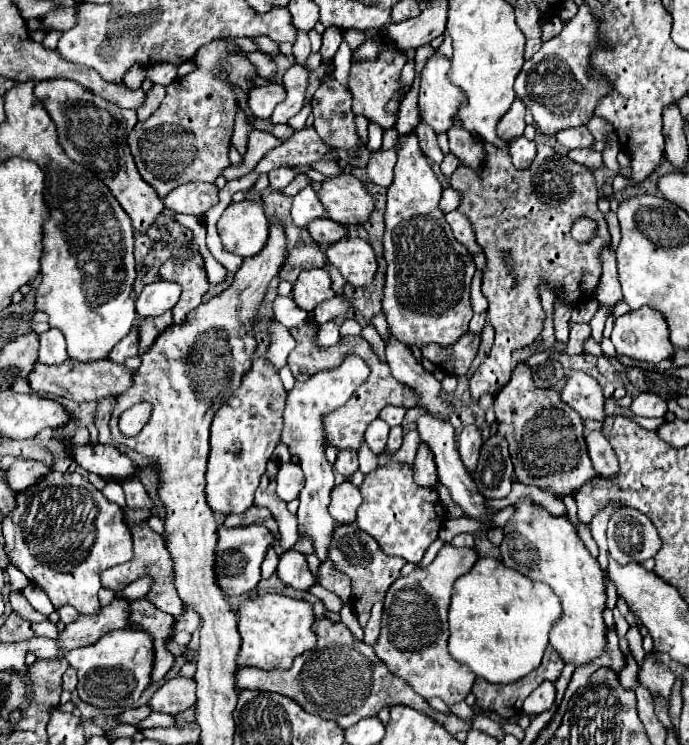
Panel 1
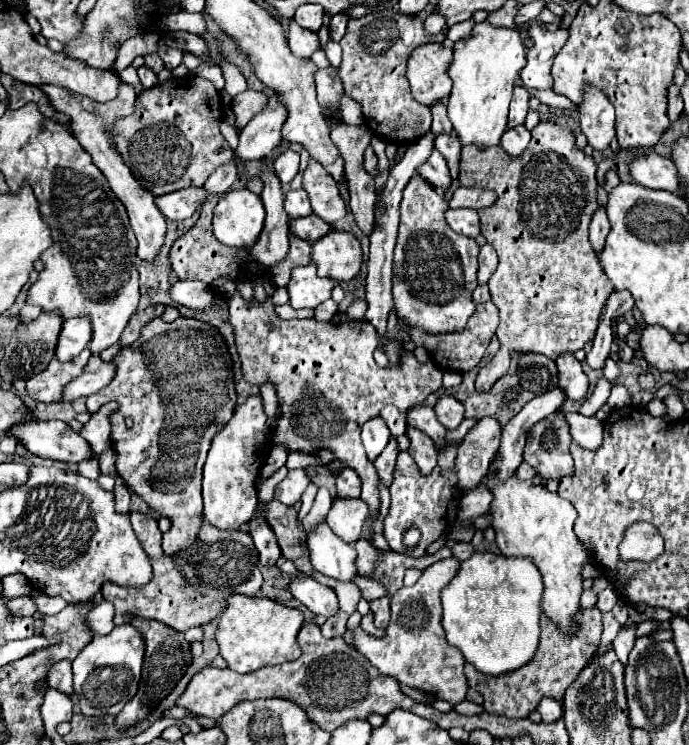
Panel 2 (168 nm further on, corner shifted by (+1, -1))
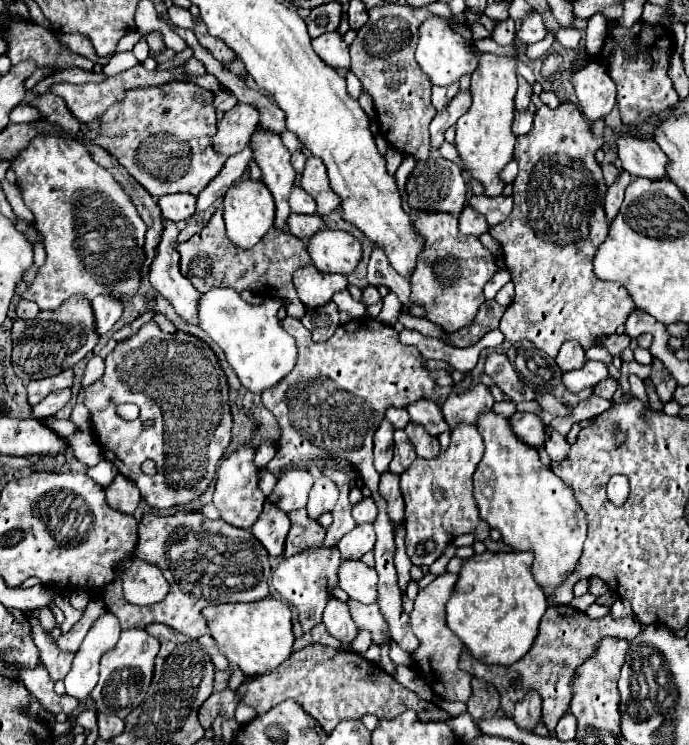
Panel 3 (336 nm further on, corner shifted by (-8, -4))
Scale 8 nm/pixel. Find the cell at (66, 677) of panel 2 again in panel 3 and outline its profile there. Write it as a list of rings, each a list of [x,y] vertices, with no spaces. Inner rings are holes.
[[[28,612],[28,620],[32,626],[32,638],[40,650],[40,662],[46,666],[46,670],[54,682],[64,680],[66,672],[70,670],[70,660],[74,658],[74,654],[60,650],[56,646],[56,640],[40,626],[36,616],[30,616],[30,612]]]

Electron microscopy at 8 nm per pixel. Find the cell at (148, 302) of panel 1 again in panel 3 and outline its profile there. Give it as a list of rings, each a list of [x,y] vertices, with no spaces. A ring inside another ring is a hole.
[[[212,288],[202,294],[198,316],[200,328],[222,348],[230,368],[236,372],[242,386],[246,386],[252,394],[262,394],[264,390],[274,388],[282,378],[286,378],[298,358],[296,340],[280,326],[278,310],[280,300],[264,300],[260,306],[248,304],[240,298],[232,288]]]

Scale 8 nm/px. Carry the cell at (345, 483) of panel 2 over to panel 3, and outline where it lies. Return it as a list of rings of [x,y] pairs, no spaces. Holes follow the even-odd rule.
[[[364,498],[360,504],[356,504],[352,508],[352,516],[354,516],[354,520],[358,524],[364,524],[364,522],[372,524],[376,520],[376,516],[378,516],[378,506],[376,506],[376,502],[372,498]]]

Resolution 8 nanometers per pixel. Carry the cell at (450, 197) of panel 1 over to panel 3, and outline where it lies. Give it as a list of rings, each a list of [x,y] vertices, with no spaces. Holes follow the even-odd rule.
[[[472,196],[468,200],[468,204],[484,214],[488,226],[496,226],[498,222],[502,222],[510,212],[512,212],[512,196],[498,196],[498,198],[486,198],[486,196]]]

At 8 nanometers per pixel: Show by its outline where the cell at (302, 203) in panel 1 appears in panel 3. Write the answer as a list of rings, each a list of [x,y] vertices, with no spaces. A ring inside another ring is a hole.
[[[294,186],[290,194],[290,210],[296,214],[316,214],[316,204],[300,186]]]

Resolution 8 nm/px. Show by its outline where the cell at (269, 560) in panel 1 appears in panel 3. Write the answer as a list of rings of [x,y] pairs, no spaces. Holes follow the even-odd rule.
[[[266,502],[266,510],[258,518],[258,524],[252,528],[252,534],[264,544],[264,548],[272,556],[280,556],[284,552],[284,540],[290,530],[290,520],[286,512],[280,512],[280,508],[274,508]]]

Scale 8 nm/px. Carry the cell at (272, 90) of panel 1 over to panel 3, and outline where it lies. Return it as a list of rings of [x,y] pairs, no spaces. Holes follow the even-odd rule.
[[[236,104],[224,112],[224,118],[216,122],[216,134],[212,136],[214,152],[222,156],[234,156],[248,146],[250,136],[258,124],[258,110],[250,104]]]

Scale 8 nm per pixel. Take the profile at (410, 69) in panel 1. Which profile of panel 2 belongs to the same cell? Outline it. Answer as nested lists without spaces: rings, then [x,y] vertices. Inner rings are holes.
[[[431,14],[425,21],[425,29],[431,34],[436,34],[442,30],[446,19],[437,14]]]

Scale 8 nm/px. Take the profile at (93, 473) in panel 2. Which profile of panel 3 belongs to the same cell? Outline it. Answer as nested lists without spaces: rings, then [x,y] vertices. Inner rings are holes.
[[[76,430],[72,436],[64,438],[64,442],[74,450],[74,456],[84,462],[86,466],[94,466],[102,460],[102,452],[98,448],[98,444],[94,442],[92,434],[90,432],[82,432],[82,430]]]

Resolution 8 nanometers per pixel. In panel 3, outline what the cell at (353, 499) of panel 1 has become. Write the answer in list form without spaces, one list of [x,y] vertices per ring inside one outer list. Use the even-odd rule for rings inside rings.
[[[358,524],[338,542],[338,550],[342,552],[342,560],[360,560],[366,552],[374,548],[374,544],[374,528],[370,524]]]

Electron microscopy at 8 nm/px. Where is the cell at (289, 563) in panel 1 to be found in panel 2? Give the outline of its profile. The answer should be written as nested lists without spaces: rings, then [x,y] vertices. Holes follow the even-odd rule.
[[[291,577],[289,591],[295,599],[299,599],[307,609],[311,609],[315,615],[331,617],[339,611],[335,591],[327,585],[317,583],[313,577]]]

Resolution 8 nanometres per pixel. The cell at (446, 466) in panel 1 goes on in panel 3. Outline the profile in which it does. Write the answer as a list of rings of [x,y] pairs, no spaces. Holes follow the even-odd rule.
[[[426,398],[416,400],[410,406],[406,406],[406,410],[410,414],[410,420],[414,424],[424,426],[432,436],[438,436],[440,432],[448,430],[446,422],[442,420],[442,410],[434,400],[426,400]]]

